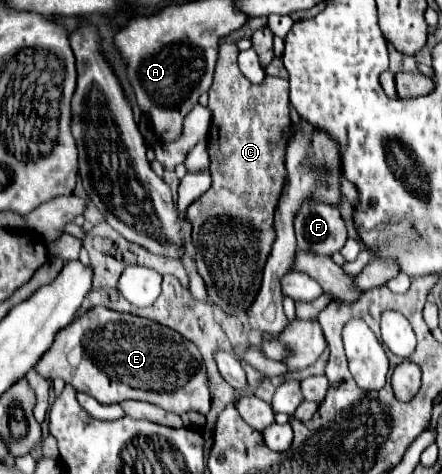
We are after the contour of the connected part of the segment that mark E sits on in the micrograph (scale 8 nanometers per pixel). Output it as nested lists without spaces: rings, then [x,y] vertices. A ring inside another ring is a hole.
[[[93,307],[77,321],[69,323],[65,329],[59,329],[51,349],[43,353],[35,365],[35,371],[49,381],[63,379],[77,391],[93,395],[99,403],[139,399],[177,415],[191,409],[207,413],[211,407],[203,357],[191,341],[183,339],[179,333],[167,329],[165,325],[107,307]],[[77,345],[81,347],[81,355],[77,363],[73,361],[71,365],[69,357]]]

